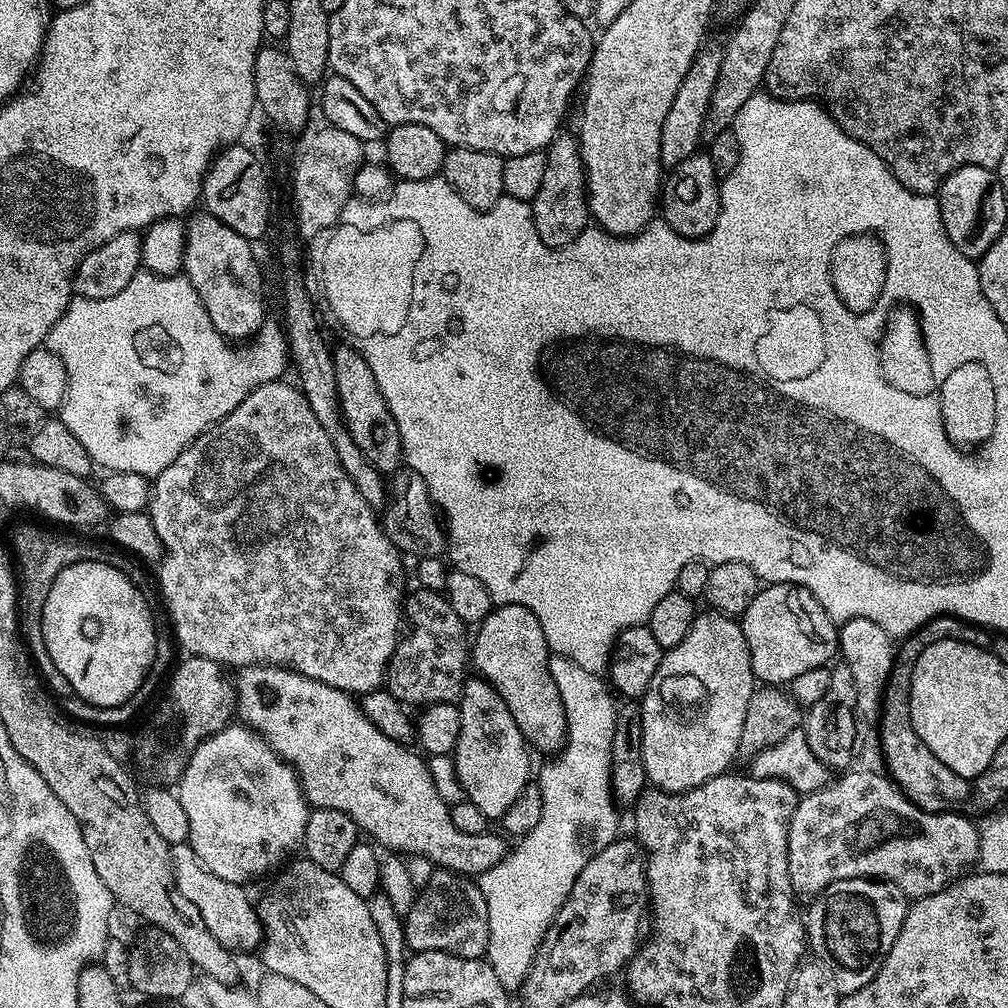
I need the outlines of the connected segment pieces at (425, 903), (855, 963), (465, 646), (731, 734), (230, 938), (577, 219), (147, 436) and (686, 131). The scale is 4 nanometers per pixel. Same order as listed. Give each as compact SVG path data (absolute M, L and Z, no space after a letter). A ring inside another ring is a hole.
M435 869L422 892L413 899L412 908L405 913L404 940L405 945L417 952L446 952L468 959L481 959L486 952L489 940L487 904L479 885L469 877L448 869Z
M850 878L826 886L806 912L806 944L817 961L827 968L837 992L862 990L878 974L884 959L902 930L910 904L904 891L887 880Z
M417 587L416 592L407 593L402 604L402 616L413 624L413 628L403 633L396 642L396 649L388 663L386 673L387 695L399 700L404 706L420 704L450 704L459 701L464 692L464 681L470 672L470 628L469 625L454 612L448 597L439 592Z
M715 610L701 611L690 626L690 634L686 634L678 646L665 651L640 704L642 762L648 784L661 792L689 792L702 786L702 782L710 782L710 778L725 775L740 751L746 706L750 706L750 698L757 687L746 634L740 628L739 619L723 616Z
M187 842L171 845L171 850L178 890L194 902L198 914L202 914L202 922L206 922L206 930L210 930L210 934L214 934L214 938L233 954L255 953L264 939L264 928L260 924L260 915L256 913L256 904L248 901L244 893L245 885L226 882L226 878L218 878L218 874L206 870Z
M556 135L544 152L546 166L542 174L542 186L538 186L538 194L530 201L536 233L547 248L565 248L590 224L588 185L584 182L580 146L575 135L564 135Z
M147 270L136 272L134 278L126 282L126 287L119 294L114 294L114 298L76 296L72 299L68 303L68 309L62 314L62 318L54 322L46 347L62 358L68 375L68 394L58 409L58 419L68 427L70 434L74 434L74 438L78 438L78 442L82 442L82 446L86 446L86 454L90 454L93 465L100 467L101 464L101 469L109 472L129 472L149 478L155 478L162 470L166 470L166 466L170 466L174 458L178 458L181 450L187 448L200 433L211 428L222 418L226 418L226 414L230 414L230 410L238 407L254 389L266 382L283 377L284 367L287 369L290 364L284 330L277 321L275 324L272 318L265 319L264 325L251 341L237 347L240 349L235 352L232 349L235 347L214 328L214 322L210 322L210 314L206 314L206 306L202 306L202 298L198 298L198 290L194 290L187 276L183 274L159 276Z
M708 46L701 47L694 58L690 70L686 70L686 78L682 78L682 86L678 86L678 94L674 102L670 102L670 110L666 114L666 122L662 122L662 138L660 139L660 163L664 166L675 166L686 158L697 155L702 144L706 110L710 110L710 94L714 94L714 84L718 82L721 53L711 52Z

